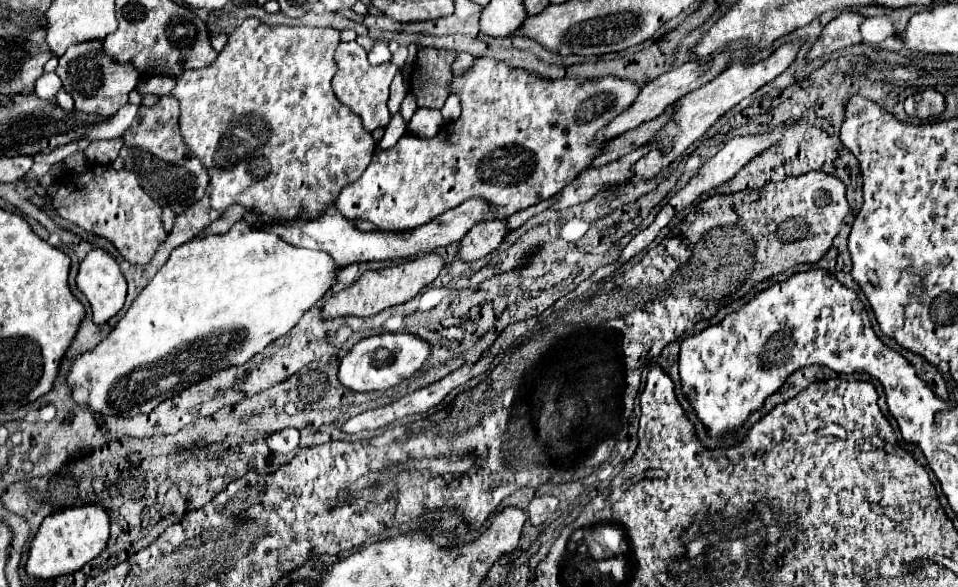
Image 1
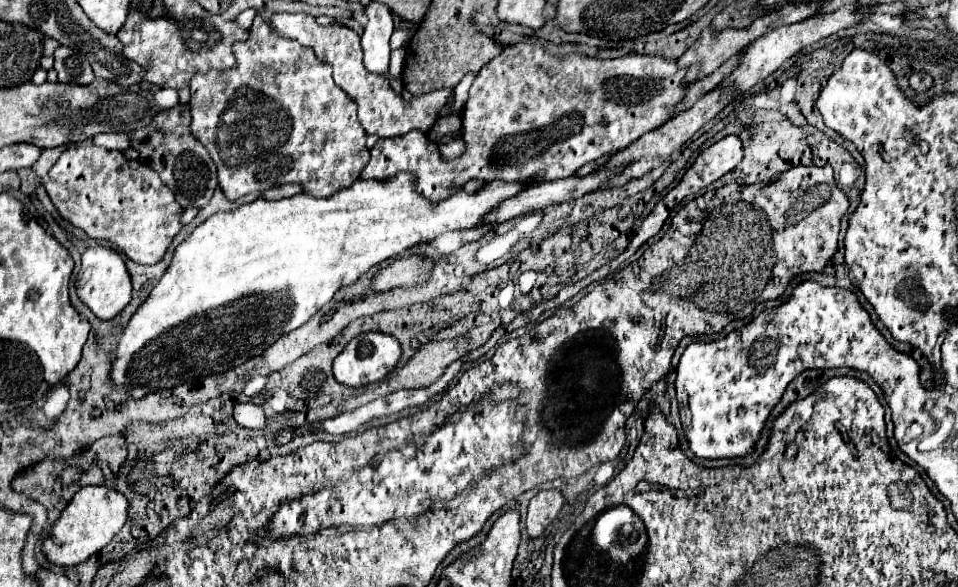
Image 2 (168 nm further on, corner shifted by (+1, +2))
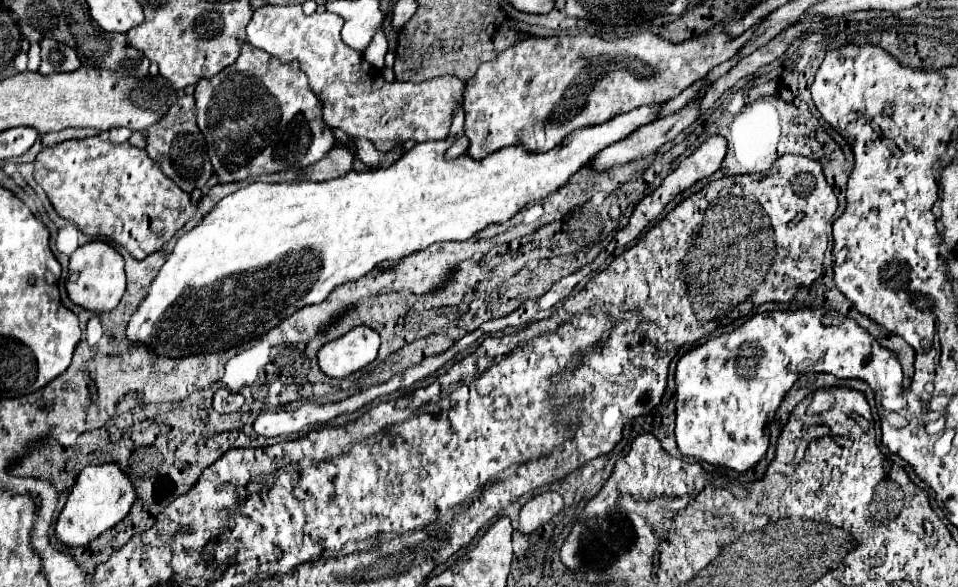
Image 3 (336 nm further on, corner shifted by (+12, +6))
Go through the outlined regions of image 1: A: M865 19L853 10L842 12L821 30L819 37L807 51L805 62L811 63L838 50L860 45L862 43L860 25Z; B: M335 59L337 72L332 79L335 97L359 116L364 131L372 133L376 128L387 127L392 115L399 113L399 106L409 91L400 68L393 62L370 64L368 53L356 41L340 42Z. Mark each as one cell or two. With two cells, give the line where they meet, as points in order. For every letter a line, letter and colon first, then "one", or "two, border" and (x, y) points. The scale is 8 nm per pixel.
A: one
B: two, border (400, 70), (393, 76), (389, 85), (387, 109), (392, 114)

